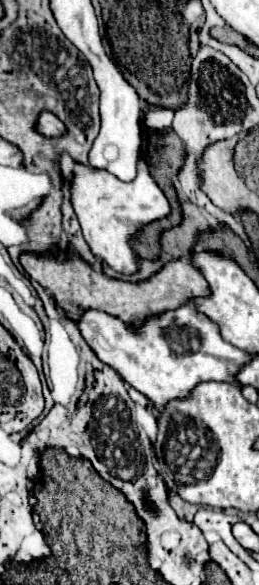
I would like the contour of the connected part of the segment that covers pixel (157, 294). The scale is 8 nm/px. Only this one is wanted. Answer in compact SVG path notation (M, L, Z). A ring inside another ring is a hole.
M23 254L21 264L33 280L37 280L43 288L47 288L53 294L57 306L63 308L65 314L75 322L85 310L103 310L119 318L127 326L139 328L151 316L161 316L167 310L187 306L193 298L205 298L211 294L211 288L203 274L187 258L169 262L157 276L139 284L111 280L109 276L91 270L89 264L81 258L49 258Z

